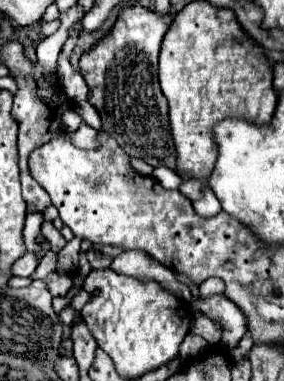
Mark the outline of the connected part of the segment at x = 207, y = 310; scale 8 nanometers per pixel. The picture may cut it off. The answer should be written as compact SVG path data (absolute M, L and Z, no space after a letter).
M210 296L206 300L192 302L202 314L206 314L210 320L218 322L222 326L222 338L220 346L230 352L246 334L246 318L238 310L234 302L230 302L224 296Z

